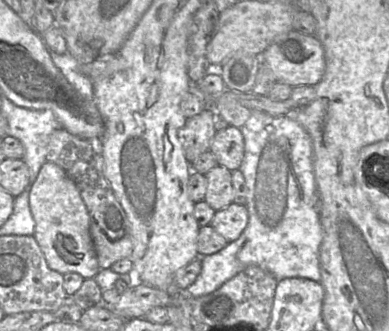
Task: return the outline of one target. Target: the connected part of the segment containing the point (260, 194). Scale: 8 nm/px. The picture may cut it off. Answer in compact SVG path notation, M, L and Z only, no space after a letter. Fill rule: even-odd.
M251 110L252 114L240 128L244 138L244 157L238 168L246 182L246 208L248 224L240 237L220 251L200 256L201 271L185 292L192 297L212 293L223 283L233 278L248 266L257 265L269 271L278 281L285 278L305 278L320 282L320 245L323 229L319 216L319 198L313 170L313 145L307 131L293 117L272 116L261 110Z

